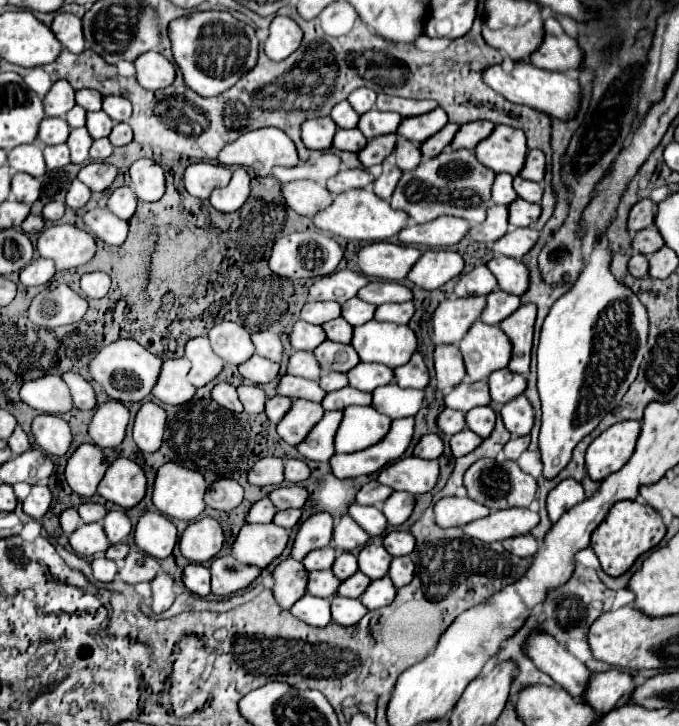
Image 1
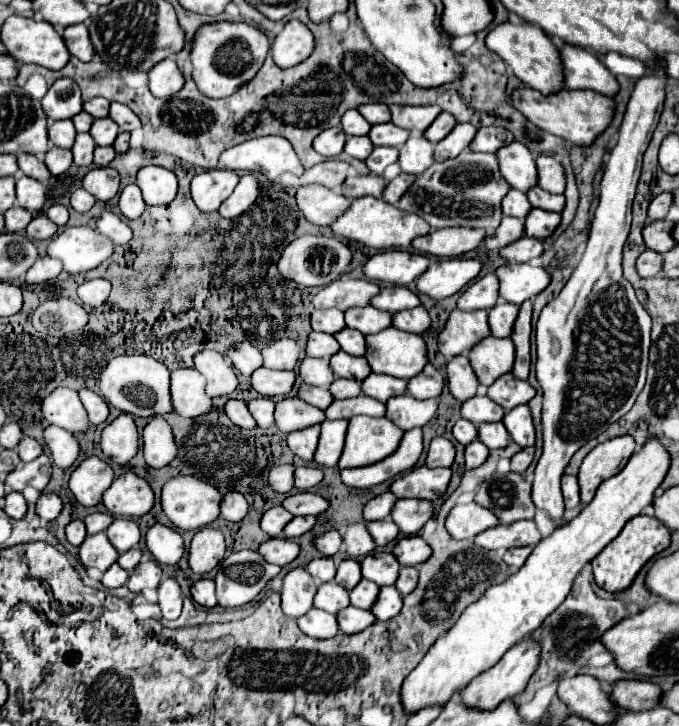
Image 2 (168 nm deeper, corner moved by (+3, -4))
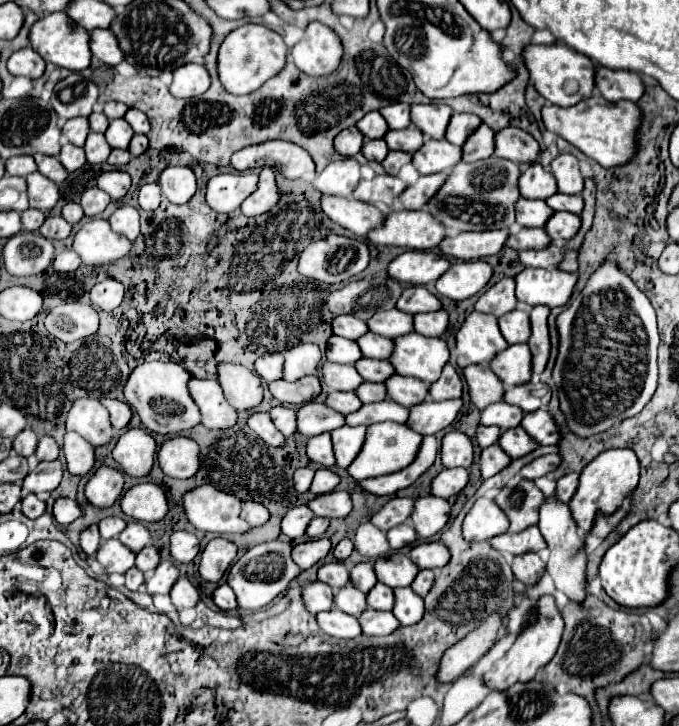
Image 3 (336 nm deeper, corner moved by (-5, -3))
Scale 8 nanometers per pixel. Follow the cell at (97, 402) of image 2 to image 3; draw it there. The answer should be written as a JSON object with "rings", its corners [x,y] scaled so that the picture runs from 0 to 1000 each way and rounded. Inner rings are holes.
{"rings":[[[149,548],[149,556],[161,565],[166,590],[172,590],[172,592],[187,590],[187,584],[190,584],[193,576],[196,576],[196,565],[193,565],[190,556],[175,554],[175,551],[163,551],[163,548]]]}

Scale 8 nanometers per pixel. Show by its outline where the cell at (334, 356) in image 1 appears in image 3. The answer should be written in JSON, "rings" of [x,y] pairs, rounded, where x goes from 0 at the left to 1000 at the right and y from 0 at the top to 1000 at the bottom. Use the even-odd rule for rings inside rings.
{"rings":[[[532,493],[523,501],[526,512],[541,523],[541,526],[567,526],[570,521],[576,521],[579,504],[573,496],[543,496],[543,493]]]}

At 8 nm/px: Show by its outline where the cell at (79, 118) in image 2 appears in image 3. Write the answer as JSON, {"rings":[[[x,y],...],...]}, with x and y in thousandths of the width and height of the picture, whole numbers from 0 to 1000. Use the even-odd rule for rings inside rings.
{"rings":[[[140,152],[131,160],[131,171],[134,171],[137,182],[155,182],[161,176],[161,163],[155,163],[155,157],[149,152]]]}

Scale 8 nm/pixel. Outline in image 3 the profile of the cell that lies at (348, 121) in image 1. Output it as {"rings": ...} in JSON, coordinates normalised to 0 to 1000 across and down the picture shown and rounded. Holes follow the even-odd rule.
{"rings":[[[543,154],[538,157],[538,163],[532,163],[526,168],[526,176],[546,193],[555,193],[555,190],[564,190],[573,179],[567,163],[558,157],[558,154]]]}

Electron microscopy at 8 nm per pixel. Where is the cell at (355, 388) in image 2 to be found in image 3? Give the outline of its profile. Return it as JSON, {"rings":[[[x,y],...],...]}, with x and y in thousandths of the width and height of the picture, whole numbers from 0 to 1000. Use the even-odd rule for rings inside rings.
{"rings":[[[538,526],[535,532],[526,534],[526,545],[532,548],[535,556],[546,556],[546,554],[561,554],[570,548],[570,537],[564,529],[549,529],[549,526]]]}

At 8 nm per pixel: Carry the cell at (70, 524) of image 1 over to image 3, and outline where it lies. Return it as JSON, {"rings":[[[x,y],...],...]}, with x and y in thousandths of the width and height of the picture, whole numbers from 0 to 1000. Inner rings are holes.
{"rings":[[[131,725],[128,730],[119,733],[119,758],[122,758],[128,766],[137,766],[137,763],[143,760],[146,747],[149,747],[149,738],[146,738],[143,725]]]}

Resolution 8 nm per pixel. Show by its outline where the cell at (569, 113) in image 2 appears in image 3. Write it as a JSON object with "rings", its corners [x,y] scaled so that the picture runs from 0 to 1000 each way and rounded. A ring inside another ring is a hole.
{"rings":[[[873,129],[870,135],[847,143],[844,149],[823,149],[823,146],[803,146],[800,149],[800,168],[809,182],[823,185],[862,215],[873,218],[888,231],[906,231],[929,223],[938,212],[938,179],[944,171],[944,149],[935,140],[915,138],[897,140],[885,129]]]}

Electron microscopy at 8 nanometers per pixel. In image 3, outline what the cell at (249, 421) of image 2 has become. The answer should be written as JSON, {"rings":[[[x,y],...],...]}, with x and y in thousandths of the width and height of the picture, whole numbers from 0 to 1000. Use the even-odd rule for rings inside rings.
{"rings":[[[387,567],[373,570],[364,584],[367,584],[367,590],[370,590],[390,612],[396,612],[396,614],[417,614],[417,612],[420,612],[420,601],[405,590],[402,579],[396,576],[396,570],[387,570]]]}

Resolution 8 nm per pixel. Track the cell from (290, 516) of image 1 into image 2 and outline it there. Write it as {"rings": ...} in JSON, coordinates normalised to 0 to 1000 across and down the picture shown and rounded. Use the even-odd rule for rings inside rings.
{"rings":[[[452,709],[452,712],[432,712],[432,715],[420,723],[417,740],[423,740],[423,742],[440,740],[440,737],[452,734],[461,723],[464,723],[464,712],[461,712],[461,709]]]}

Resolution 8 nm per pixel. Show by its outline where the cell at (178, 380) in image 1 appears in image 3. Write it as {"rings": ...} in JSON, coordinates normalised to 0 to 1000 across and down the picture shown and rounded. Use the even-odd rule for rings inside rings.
{"rings":[[[281,521],[278,540],[296,565],[296,584],[308,592],[334,592],[349,584],[349,565],[337,559],[320,523]]]}

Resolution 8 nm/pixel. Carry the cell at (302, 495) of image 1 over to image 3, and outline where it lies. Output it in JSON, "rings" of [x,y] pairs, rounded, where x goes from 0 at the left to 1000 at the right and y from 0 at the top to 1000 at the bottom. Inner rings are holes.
{"rings":[[[505,675],[473,680],[461,686],[452,697],[461,702],[464,711],[476,711],[476,713],[508,713],[520,702],[517,680]]]}

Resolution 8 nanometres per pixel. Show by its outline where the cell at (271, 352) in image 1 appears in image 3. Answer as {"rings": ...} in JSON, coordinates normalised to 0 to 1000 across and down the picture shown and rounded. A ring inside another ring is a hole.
{"rings":[[[440,474],[423,482],[420,488],[420,512],[417,521],[423,526],[437,526],[449,518],[464,518],[473,501],[473,482],[464,474]]]}

